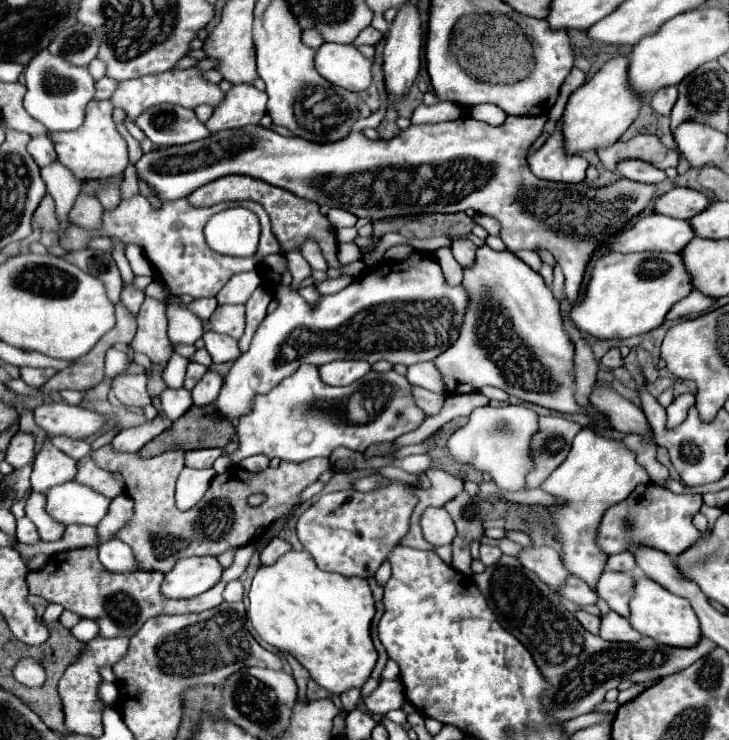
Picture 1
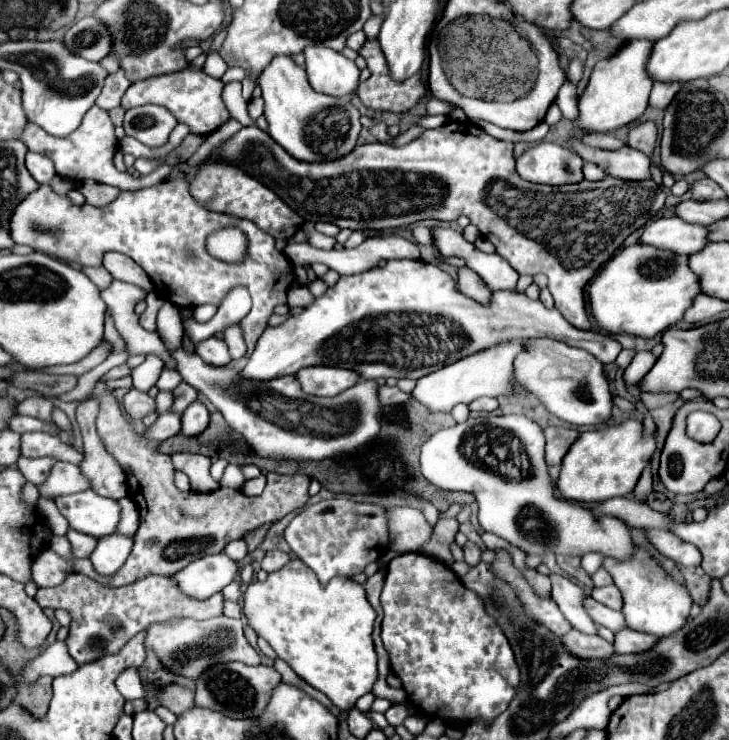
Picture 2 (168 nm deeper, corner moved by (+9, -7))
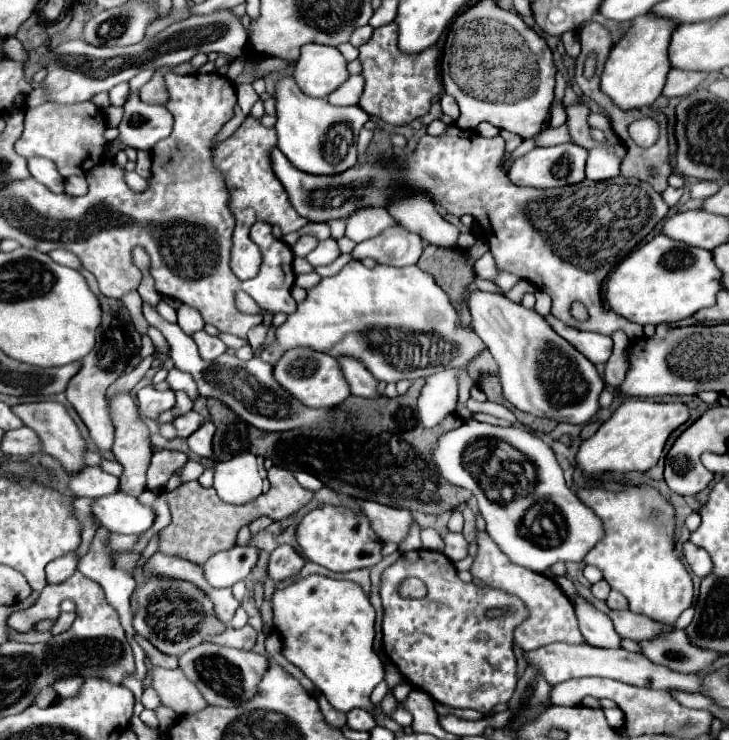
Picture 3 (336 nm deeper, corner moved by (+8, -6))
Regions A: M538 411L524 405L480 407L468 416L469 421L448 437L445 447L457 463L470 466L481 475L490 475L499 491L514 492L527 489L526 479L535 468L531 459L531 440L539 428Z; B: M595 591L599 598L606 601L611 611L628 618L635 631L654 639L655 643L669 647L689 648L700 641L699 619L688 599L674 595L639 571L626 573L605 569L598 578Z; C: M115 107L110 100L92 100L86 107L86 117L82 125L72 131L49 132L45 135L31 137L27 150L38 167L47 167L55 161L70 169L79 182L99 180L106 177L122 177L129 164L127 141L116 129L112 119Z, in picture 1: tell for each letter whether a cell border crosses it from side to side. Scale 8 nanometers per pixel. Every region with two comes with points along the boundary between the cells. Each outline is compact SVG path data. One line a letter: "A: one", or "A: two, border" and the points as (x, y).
A: one
B: two, border (634, 573), (632, 575), (634, 584), (632, 594), (628, 602), (628, 617)
C: two, border (48, 133), (53, 146), (57, 159)

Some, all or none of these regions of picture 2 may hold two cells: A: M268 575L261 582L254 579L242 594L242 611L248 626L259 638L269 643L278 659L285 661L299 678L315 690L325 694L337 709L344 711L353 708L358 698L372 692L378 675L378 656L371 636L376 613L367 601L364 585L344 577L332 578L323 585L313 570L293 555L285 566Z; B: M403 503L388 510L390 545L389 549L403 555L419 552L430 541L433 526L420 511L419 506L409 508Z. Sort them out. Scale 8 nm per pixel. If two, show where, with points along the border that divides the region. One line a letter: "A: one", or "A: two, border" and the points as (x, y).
A: one
B: one

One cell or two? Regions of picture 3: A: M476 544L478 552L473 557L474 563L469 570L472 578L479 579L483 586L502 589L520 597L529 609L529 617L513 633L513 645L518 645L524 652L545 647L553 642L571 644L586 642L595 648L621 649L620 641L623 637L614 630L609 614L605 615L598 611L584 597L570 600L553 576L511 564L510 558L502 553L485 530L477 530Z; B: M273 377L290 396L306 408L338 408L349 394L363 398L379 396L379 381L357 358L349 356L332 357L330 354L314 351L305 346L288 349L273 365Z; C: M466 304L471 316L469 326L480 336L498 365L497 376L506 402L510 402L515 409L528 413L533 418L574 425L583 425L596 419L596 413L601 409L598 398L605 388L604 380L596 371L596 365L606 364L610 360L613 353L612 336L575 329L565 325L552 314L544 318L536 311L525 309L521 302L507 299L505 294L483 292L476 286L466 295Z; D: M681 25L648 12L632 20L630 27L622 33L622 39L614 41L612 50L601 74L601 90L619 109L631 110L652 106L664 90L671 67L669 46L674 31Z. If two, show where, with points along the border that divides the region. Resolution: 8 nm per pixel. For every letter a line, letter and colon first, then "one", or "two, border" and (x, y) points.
A: two, border (573, 600), (572, 604), (578, 628), (585, 641)
B: two, border (335, 358), (338, 370), (348, 387), (349, 393)
C: two, border (544, 318), (569, 342), (595, 366)
D: one

